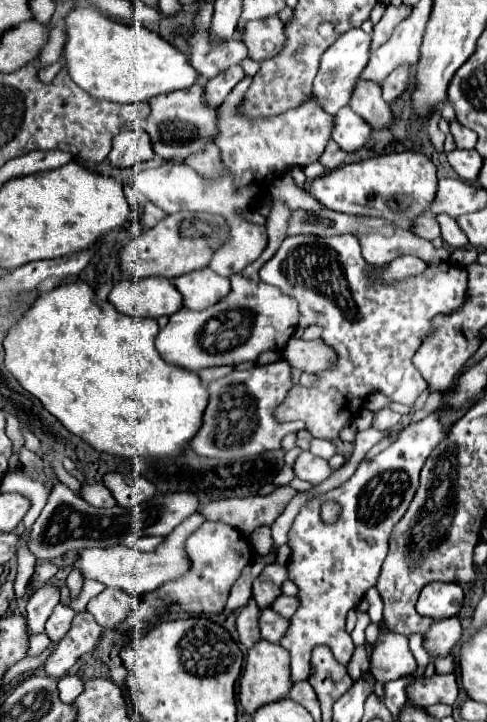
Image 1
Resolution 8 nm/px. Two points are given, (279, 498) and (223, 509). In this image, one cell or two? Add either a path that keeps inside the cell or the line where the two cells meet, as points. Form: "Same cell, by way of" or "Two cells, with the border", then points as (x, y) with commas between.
Same cell, by way of (251, 508)

